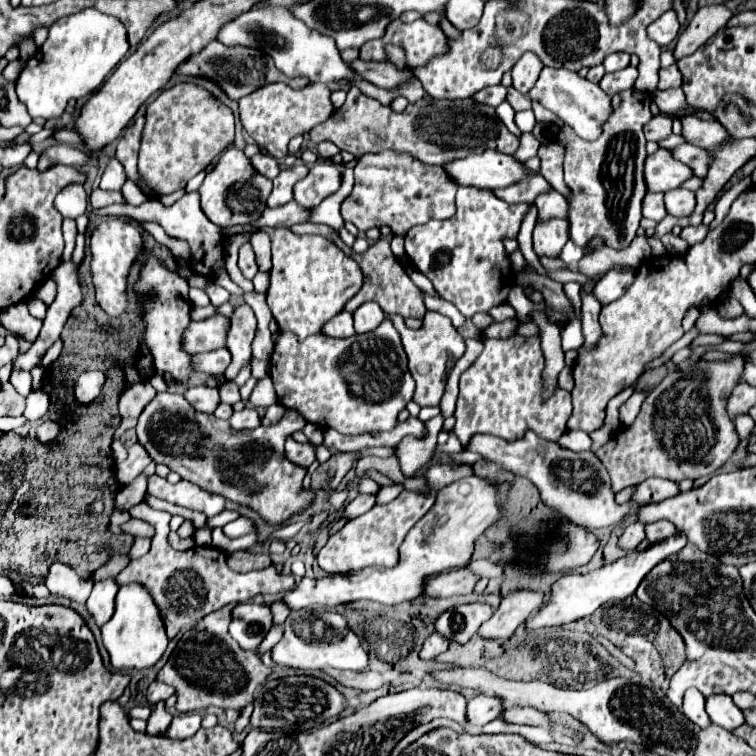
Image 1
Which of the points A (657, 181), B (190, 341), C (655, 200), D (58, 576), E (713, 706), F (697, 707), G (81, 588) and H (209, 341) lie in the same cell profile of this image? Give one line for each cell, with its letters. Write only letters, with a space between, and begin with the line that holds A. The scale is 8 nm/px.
A
B H
C
D G
E
F

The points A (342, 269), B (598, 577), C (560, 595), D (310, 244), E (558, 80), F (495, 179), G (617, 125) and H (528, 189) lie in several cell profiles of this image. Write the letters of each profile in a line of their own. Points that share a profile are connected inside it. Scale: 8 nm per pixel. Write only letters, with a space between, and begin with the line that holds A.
A D
B C
E
F
G
H

